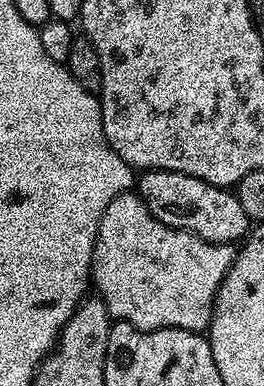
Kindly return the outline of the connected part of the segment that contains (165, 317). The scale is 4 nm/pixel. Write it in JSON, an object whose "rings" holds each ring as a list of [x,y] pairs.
{"rings":[[[136,192],[120,193],[107,203],[103,219],[99,219],[93,248],[91,285],[97,288],[94,289],[96,296],[107,307],[110,318],[126,321],[137,329],[186,329],[201,333],[208,330],[213,317],[213,301],[227,271],[233,266],[234,256],[232,244],[211,243],[193,233],[159,223]]]}

